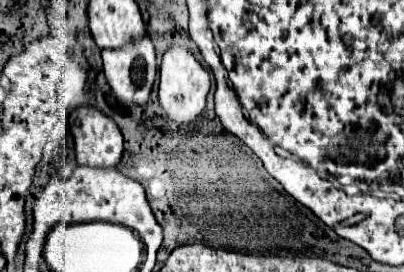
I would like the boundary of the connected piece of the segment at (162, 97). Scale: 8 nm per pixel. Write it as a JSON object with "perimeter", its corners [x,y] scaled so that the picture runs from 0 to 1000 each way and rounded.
{"perimeter":[[[418,165],[399,232],[394,371],[408,415],[428,445],[483,445],[493,408],[507,401],[507,357],[517,342],[517,261],[483,217],[483,202],[453,165]]]}

